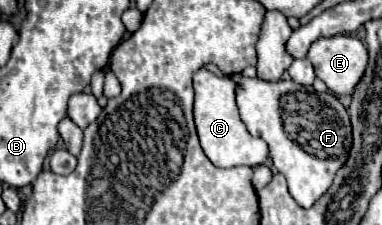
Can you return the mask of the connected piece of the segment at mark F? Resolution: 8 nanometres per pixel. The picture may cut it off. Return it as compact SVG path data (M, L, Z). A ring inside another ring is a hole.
M243 74L229 76L237 84L237 106L241 120L253 136L269 144L269 156L287 178L289 194L303 208L313 206L331 186L335 172L345 164L351 146L351 124L347 108L331 92L315 92L313 86L295 84L291 78L261 82Z

